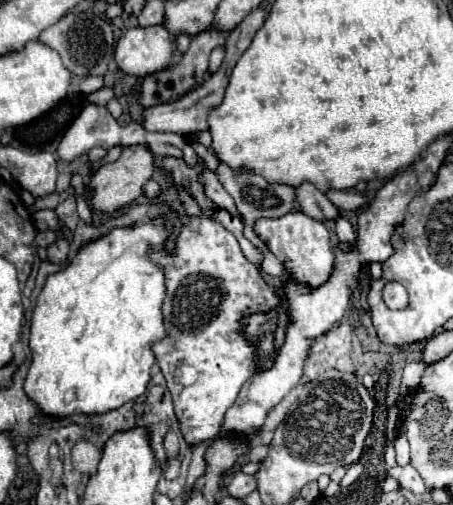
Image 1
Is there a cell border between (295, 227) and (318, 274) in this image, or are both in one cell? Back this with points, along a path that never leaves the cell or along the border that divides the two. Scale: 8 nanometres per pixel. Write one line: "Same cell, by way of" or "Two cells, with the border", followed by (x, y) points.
Same cell, by way of (310, 257)

